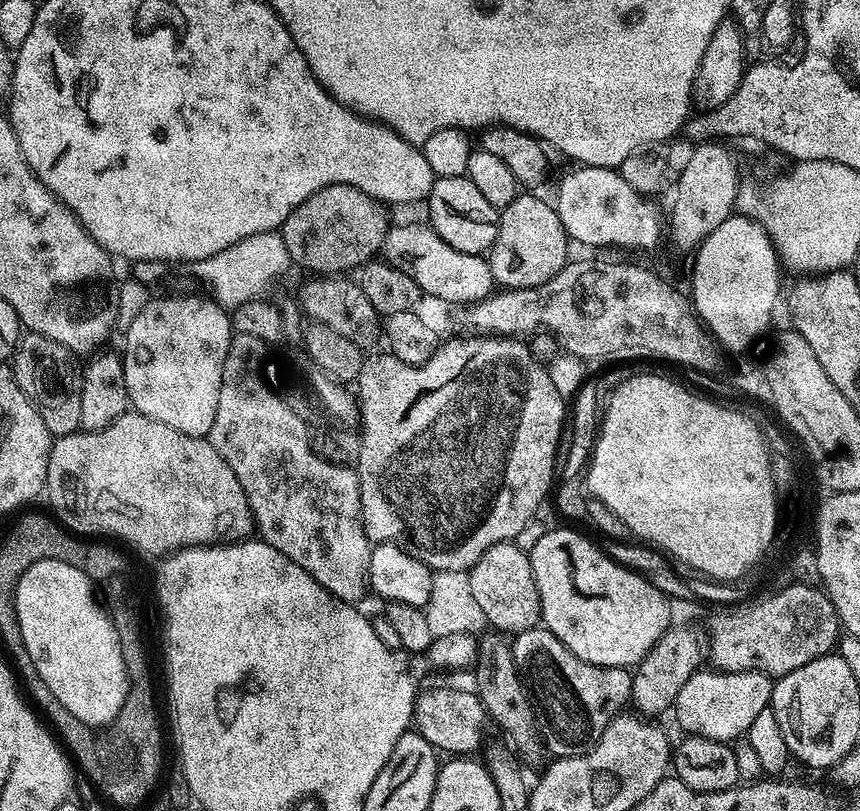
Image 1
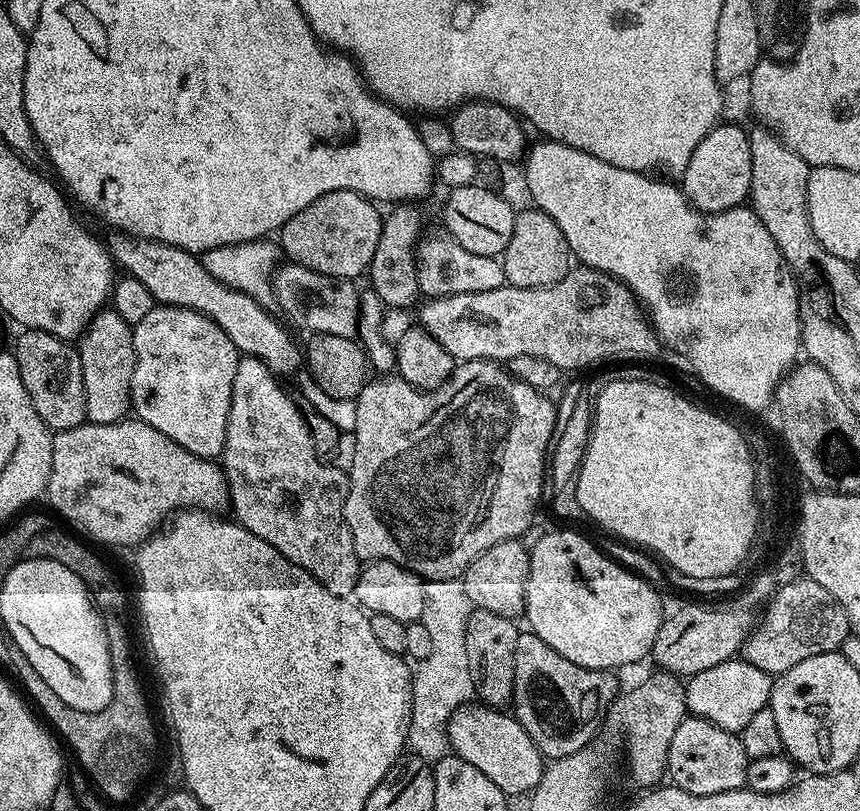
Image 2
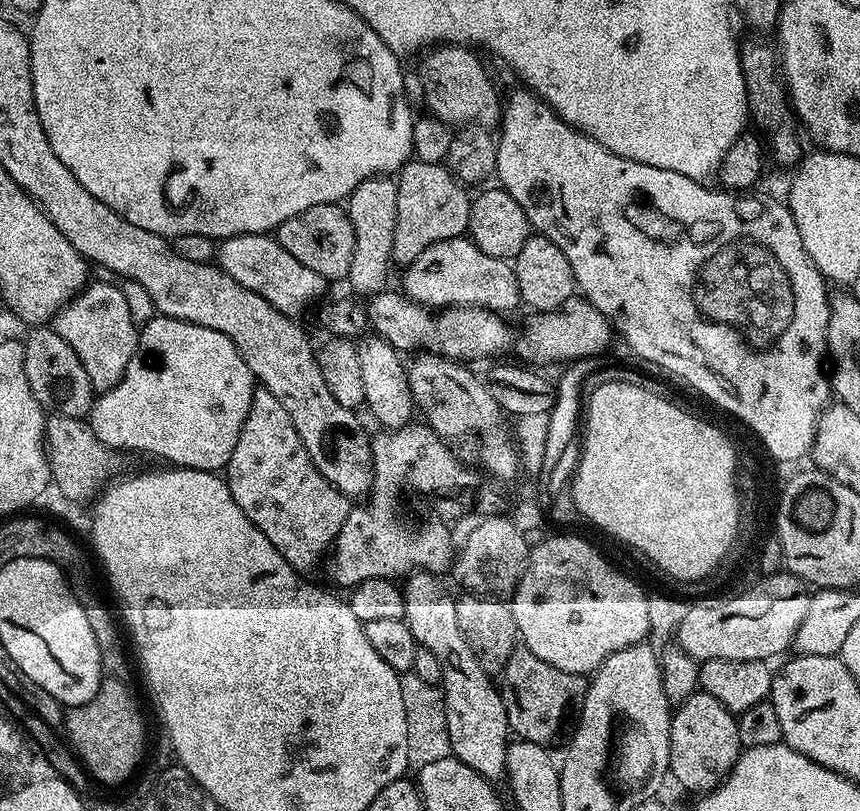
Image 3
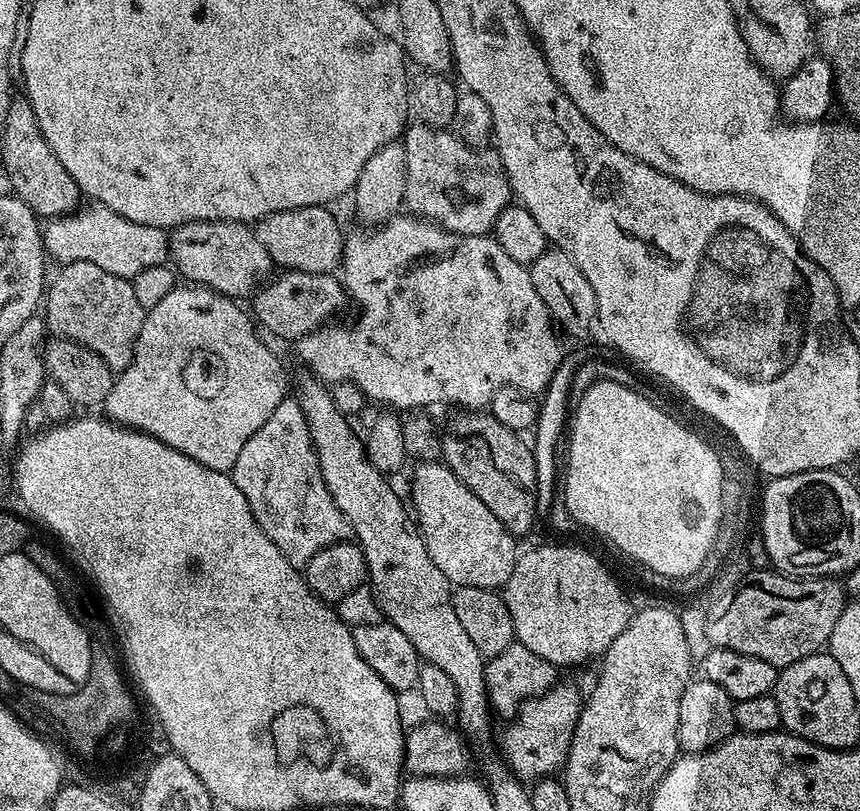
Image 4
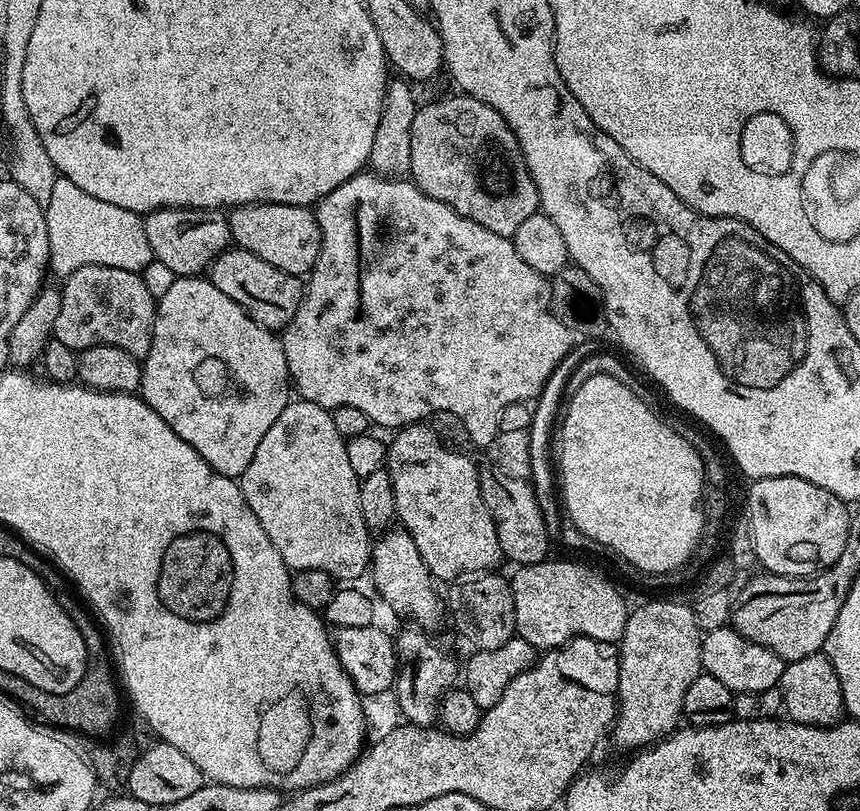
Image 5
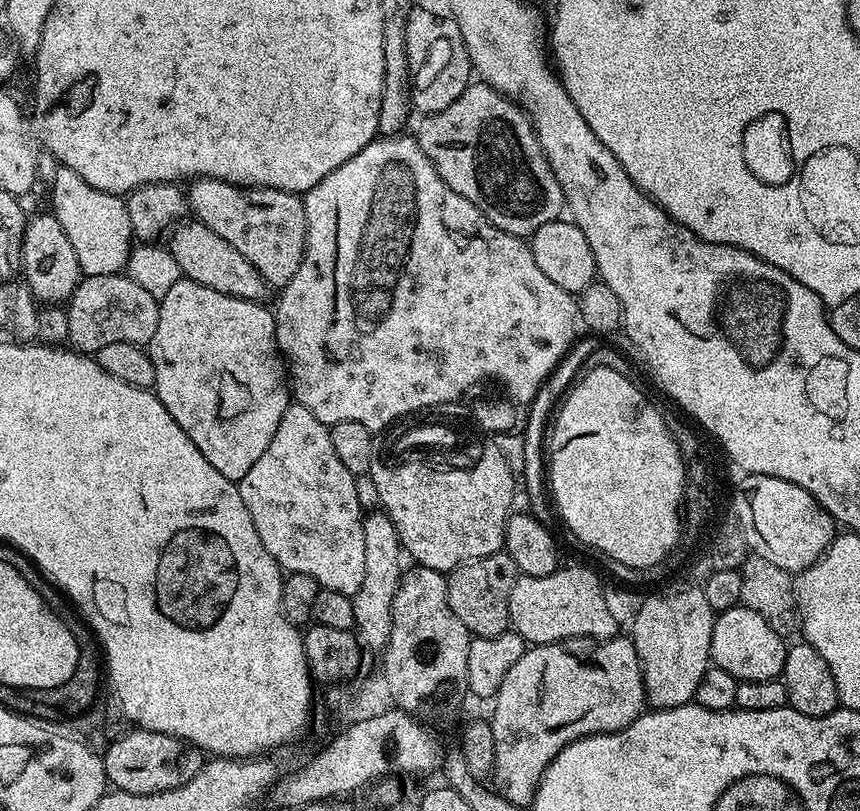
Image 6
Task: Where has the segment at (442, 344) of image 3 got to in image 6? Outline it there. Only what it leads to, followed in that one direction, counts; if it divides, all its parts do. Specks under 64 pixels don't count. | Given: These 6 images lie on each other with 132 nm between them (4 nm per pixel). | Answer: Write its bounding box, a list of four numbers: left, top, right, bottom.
[166,222,270,302]

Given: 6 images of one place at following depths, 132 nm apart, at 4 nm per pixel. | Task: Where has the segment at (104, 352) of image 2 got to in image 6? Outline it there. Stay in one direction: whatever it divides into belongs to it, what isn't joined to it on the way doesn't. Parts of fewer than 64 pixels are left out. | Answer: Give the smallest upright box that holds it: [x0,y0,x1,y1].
[66,273,160,354]

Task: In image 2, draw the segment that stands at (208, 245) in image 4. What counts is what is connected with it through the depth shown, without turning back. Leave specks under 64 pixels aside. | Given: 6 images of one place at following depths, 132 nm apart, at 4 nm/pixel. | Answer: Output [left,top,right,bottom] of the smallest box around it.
[272,262,361,338]

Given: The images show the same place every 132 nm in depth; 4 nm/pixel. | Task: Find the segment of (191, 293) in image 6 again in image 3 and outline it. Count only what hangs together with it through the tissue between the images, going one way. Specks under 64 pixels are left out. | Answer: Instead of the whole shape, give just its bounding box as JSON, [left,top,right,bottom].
[90,318,254,473]

